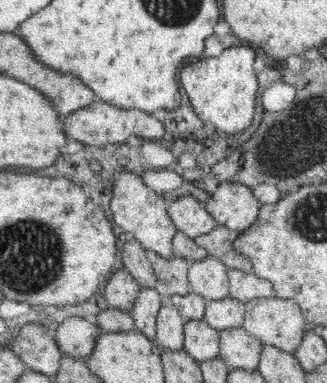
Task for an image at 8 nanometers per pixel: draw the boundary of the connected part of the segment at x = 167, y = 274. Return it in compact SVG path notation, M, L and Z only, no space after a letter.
M179 257L161 259L155 269L158 271L158 281L154 287L162 297L162 300L169 301L169 298L190 292L188 284L188 270L190 262Z

